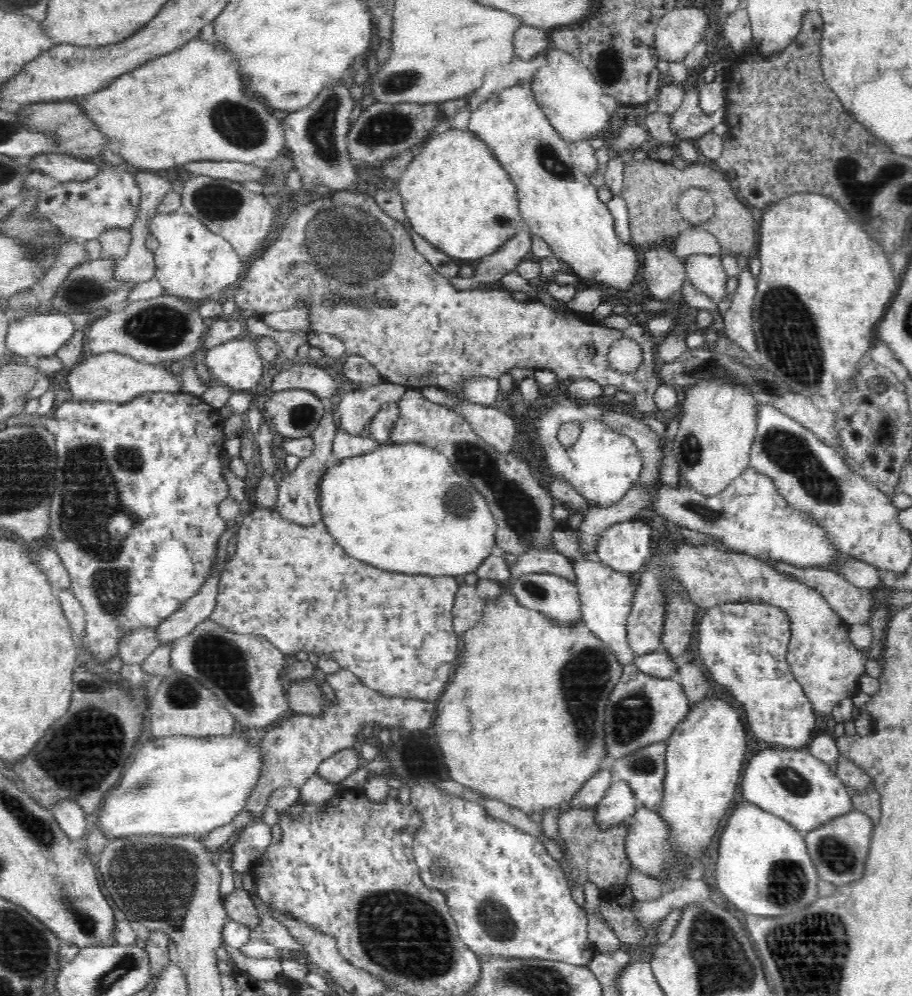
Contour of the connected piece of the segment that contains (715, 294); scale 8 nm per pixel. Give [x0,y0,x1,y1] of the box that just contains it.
[683,254,730,304]

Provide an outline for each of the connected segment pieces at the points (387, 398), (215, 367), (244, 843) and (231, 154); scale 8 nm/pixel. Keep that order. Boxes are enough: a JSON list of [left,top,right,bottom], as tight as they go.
[[338,381,407,435],[204,337,264,392],[231,820,272,872],[71,37,286,173]]

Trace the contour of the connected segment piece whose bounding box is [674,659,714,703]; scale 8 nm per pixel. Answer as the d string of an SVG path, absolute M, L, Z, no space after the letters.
M680 661L674 678L681 684L691 703L710 697L714 692L712 683L704 676L704 670L690 661Z

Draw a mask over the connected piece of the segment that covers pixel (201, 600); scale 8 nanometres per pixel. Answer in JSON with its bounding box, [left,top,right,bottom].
[158,561,221,644]

